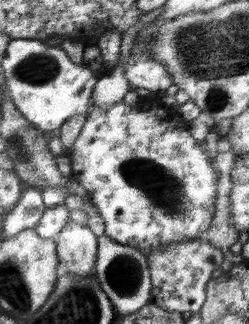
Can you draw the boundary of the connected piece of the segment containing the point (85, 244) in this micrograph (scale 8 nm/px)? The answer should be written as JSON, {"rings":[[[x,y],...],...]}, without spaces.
{"rings":[[[69,219],[57,242],[58,261],[67,265],[67,274],[92,275],[97,261],[98,237],[89,225]]]}

